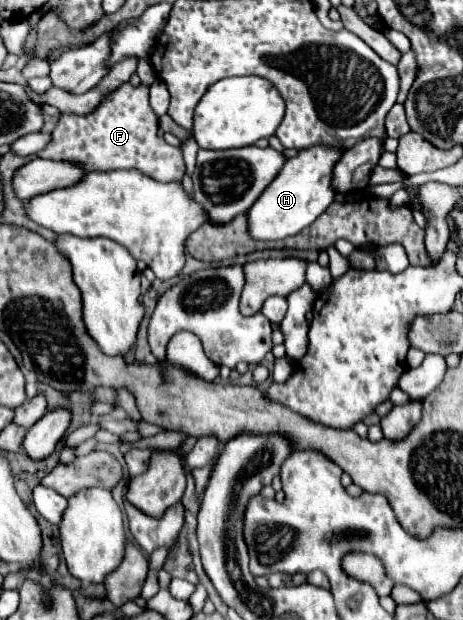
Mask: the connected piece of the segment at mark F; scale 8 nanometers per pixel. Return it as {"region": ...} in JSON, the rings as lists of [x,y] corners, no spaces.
{"region":[[[123,84],[119,90],[109,94],[93,114],[63,114],[59,126],[51,134],[51,142],[39,150],[37,156],[79,162],[89,172],[133,168],[157,182],[181,182],[185,174],[181,148],[169,146],[161,136],[157,136],[157,128],[157,114],[149,104],[149,88],[143,84],[137,88]]]}

